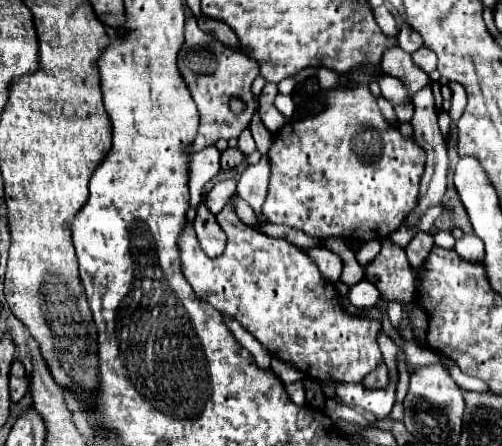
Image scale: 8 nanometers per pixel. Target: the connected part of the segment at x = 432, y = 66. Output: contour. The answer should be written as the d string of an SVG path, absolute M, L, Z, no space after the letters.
M420 48L420 68L428 74L432 70L436 70L436 54L428 48Z

